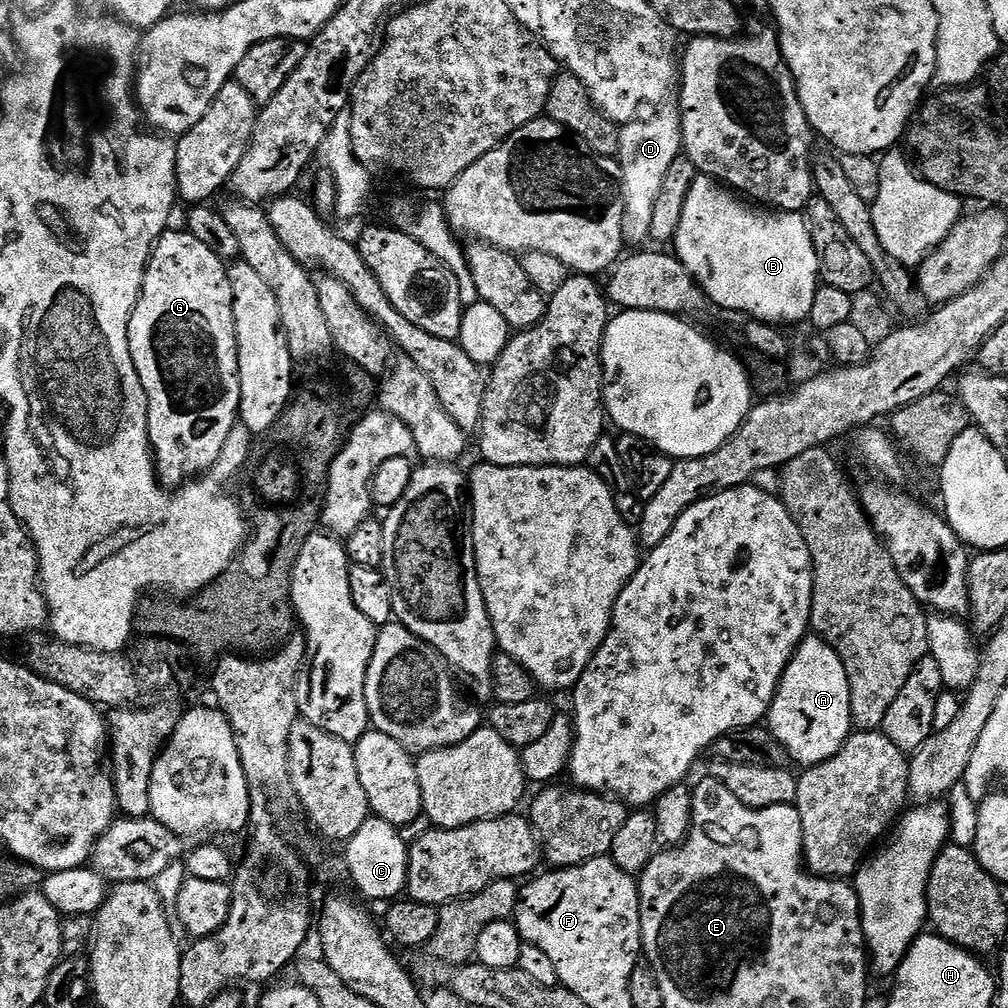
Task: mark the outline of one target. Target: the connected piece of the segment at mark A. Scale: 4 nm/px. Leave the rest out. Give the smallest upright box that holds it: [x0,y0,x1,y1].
[766,634,854,766]

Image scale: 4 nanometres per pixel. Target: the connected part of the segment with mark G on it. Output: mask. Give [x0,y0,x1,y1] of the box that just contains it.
[128,230,240,490]

